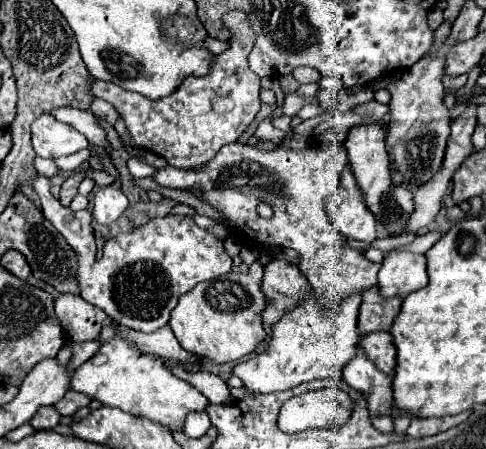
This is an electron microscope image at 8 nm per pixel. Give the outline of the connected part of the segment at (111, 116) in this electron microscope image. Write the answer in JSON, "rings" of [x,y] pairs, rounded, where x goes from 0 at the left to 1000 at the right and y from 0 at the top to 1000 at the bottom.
{"rings":[[[193,220],[193,225],[189,225],[189,234],[185,234],[185,247],[189,247],[193,256],[210,261],[214,269],[230,274],[230,278],[235,278],[235,269],[239,269],[239,261],[243,261],[239,243],[235,243],[235,238],[230,238],[222,225],[206,225],[206,220]]]}

